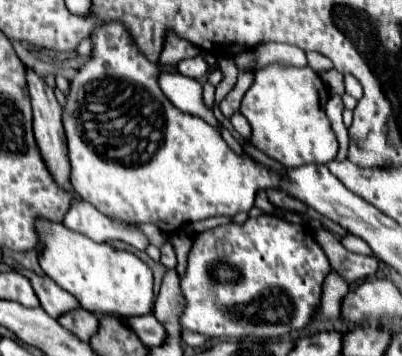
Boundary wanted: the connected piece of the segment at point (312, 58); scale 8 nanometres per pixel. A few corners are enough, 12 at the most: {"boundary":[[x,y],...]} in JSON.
{"boundary":[[307,52],[309,66],[315,72],[331,68],[331,60],[317,52]]}

